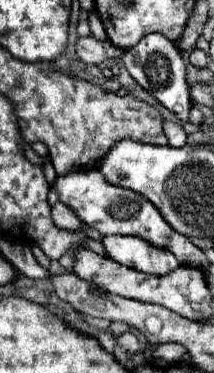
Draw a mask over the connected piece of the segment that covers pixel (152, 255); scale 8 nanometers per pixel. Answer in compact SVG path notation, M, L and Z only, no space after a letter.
M101 237L107 257L113 261L151 275L167 275L179 267L179 261L169 251L153 247L139 237Z

